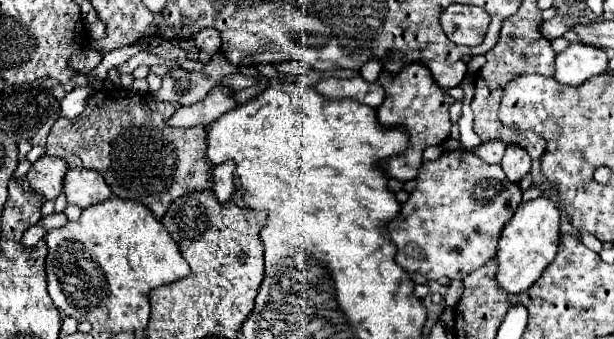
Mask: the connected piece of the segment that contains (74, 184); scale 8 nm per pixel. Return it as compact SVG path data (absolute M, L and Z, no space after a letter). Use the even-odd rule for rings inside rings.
M70 168L66 172L64 194L68 204L74 204L78 208L88 208L112 196L102 174L98 174L96 170L86 170L86 168Z

